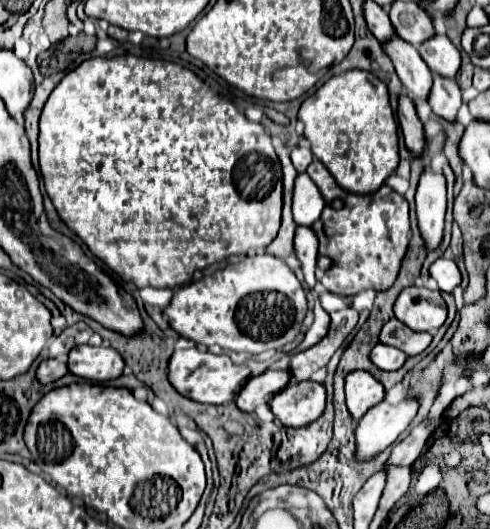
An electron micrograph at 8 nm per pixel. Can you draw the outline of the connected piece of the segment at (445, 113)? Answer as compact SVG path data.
M434 76L434 86L428 98L428 104L432 112L448 122L458 120L458 110L462 106L460 98L460 86L456 80L448 80L442 76Z

